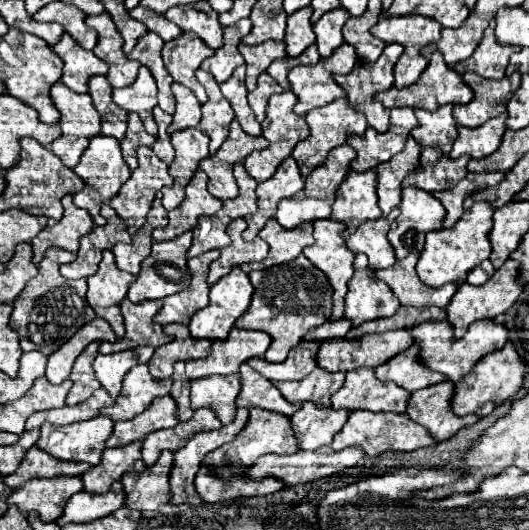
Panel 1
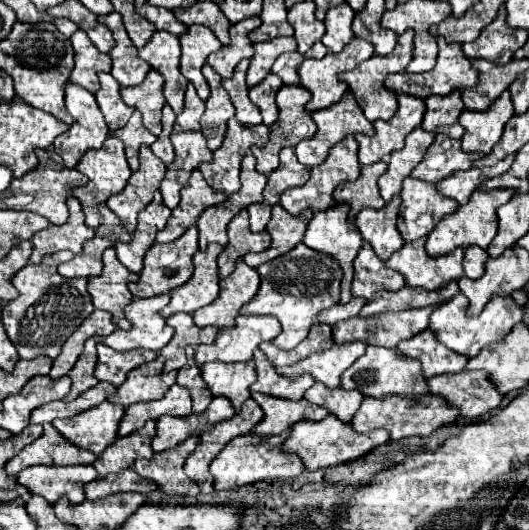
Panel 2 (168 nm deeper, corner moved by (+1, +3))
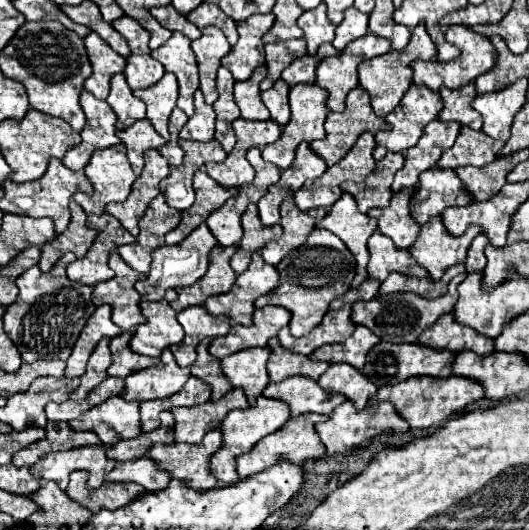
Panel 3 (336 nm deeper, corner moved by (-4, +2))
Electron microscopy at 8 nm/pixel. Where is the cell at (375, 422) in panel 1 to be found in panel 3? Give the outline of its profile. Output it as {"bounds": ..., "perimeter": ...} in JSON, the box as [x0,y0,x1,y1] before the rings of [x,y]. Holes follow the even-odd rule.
{"bounds":[371,376,485,428],"perimeter":[[[415,376],[399,384],[388,384],[379,388],[379,392],[371,398],[371,402],[391,400],[397,412],[411,424],[411,428],[431,428],[433,424],[443,422],[451,414],[463,410],[471,402],[485,396],[485,388],[467,376],[447,376],[447,378],[431,378],[431,376]]]}

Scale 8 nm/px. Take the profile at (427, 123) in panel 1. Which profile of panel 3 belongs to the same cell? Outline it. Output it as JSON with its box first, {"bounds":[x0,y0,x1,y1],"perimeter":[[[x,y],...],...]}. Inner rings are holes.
{"bounds":[439,82,481,130],"perimeter":[[[469,82],[463,88],[457,90],[449,90],[449,88],[441,88],[439,90],[441,98],[443,98],[443,112],[439,114],[441,120],[457,120],[463,126],[471,126],[473,130],[481,128],[481,118],[479,112],[475,112],[471,108],[473,98],[477,96],[475,92],[475,82]]]}

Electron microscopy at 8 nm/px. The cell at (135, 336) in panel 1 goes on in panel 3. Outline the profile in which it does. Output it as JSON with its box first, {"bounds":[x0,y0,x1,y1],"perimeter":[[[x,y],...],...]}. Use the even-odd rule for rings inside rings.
{"bounds":[131,300,183,356],"perimeter":[[[167,300],[141,302],[145,322],[137,326],[131,338],[131,350],[143,356],[161,356],[163,348],[183,340],[183,326],[177,322],[177,312]]]}

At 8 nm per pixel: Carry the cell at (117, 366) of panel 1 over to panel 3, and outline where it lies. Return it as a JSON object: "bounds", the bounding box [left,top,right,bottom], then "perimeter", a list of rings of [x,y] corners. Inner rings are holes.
{"bounds":[107,330,159,378],"perimeter":[[[133,330],[129,332],[123,332],[119,336],[115,336],[111,340],[111,354],[113,354],[113,364],[109,366],[107,374],[109,376],[119,376],[119,378],[125,378],[137,370],[143,370],[143,368],[149,368],[149,366],[157,366],[159,364],[159,358],[147,358],[147,356],[141,356],[141,354],[135,354],[131,348],[129,348],[129,340],[133,336]]]}

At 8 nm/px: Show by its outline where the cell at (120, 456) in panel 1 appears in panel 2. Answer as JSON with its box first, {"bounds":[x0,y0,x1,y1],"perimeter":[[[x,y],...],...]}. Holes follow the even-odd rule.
{"bounds":[94,421,156,477],"perimeter":[[[148,421],[142,429],[134,431],[128,437],[116,439],[104,453],[94,461],[94,469],[98,477],[106,477],[110,473],[122,473],[122,469],[130,469],[132,463],[140,457],[150,459],[154,451],[150,449],[150,437],[154,437],[156,421]]]}

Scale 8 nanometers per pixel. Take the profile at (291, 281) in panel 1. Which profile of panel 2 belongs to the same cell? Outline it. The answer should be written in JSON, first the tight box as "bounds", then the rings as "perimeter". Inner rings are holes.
{"bounds":[240,243,342,351],"perimeter":[[[298,243],[290,253],[260,265],[260,289],[258,293],[240,309],[240,315],[272,315],[280,321],[282,333],[272,341],[282,351],[294,349],[302,339],[308,337],[310,327],[316,321],[316,315],[324,309],[330,309],[340,299],[340,279],[342,271],[332,257],[308,249],[304,243]]]}

